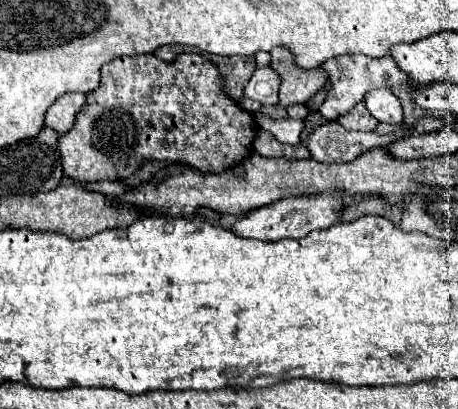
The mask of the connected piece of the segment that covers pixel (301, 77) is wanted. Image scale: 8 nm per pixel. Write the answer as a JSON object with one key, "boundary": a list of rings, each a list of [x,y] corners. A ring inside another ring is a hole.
{"boundary":[[[272,49],[270,65],[280,73],[280,105],[288,107],[294,103],[306,103],[318,89],[328,83],[328,73],[322,67],[300,69],[292,61],[288,49]]]}

